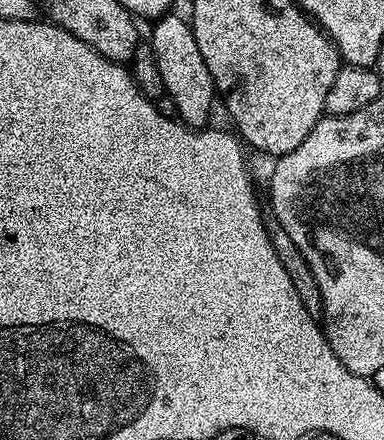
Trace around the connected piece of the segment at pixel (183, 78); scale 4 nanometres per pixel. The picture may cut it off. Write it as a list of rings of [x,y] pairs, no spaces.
[[[174,16],[160,17],[153,22],[154,34],[148,37],[148,43],[156,51],[166,97],[174,104],[177,120],[192,129],[200,129],[211,124],[214,101],[216,105],[214,80],[208,71],[208,63],[204,63],[204,55],[200,55],[200,47],[196,47],[196,35],[190,30],[189,20],[185,16]]]

